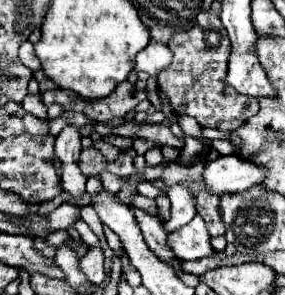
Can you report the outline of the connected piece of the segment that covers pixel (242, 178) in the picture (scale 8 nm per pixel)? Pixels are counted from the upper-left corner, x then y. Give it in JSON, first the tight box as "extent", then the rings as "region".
{"extent":[204,155,264,195],"region":[[[236,155],[218,157],[216,161],[206,163],[204,169],[204,183],[216,195],[244,191],[260,181],[264,181],[264,171],[258,165],[252,165],[252,161],[244,161]]]}

